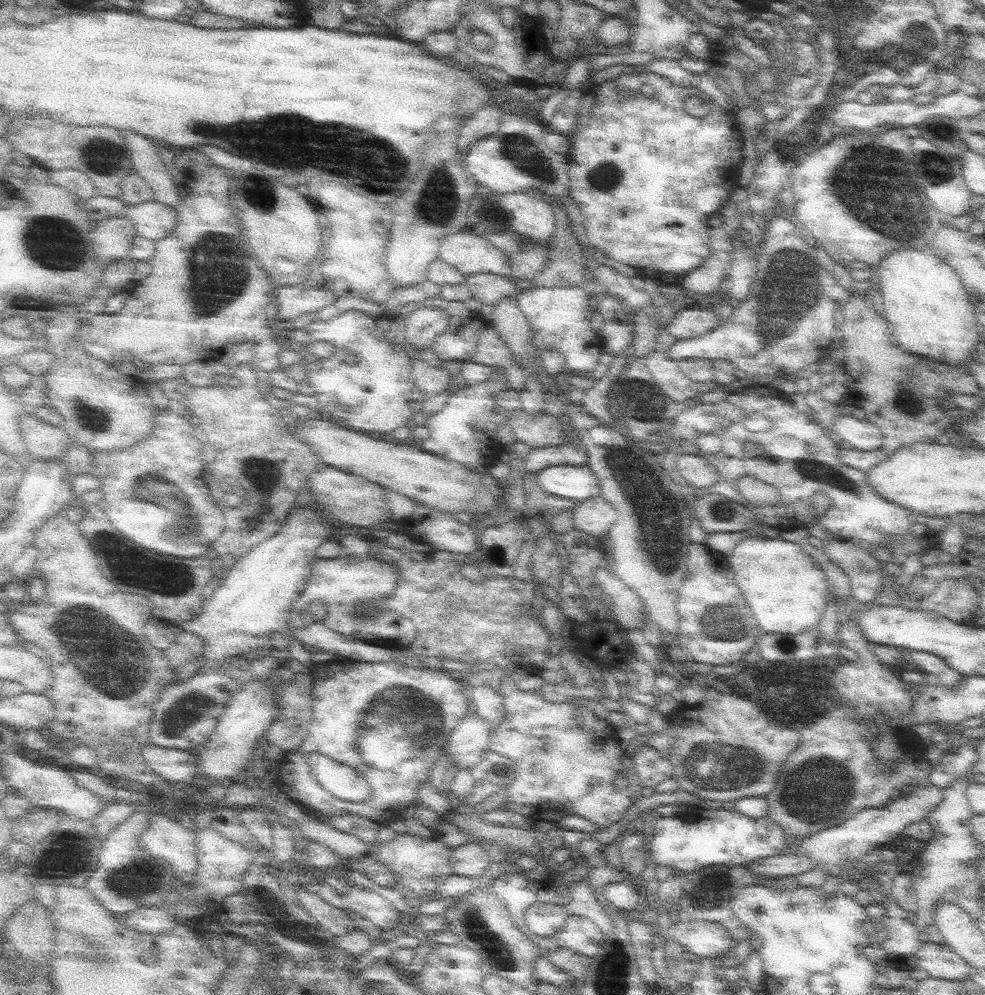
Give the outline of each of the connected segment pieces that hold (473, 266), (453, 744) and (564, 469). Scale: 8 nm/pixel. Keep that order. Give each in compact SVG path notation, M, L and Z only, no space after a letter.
M462 230L440 239L439 258L461 270L465 276L491 272L513 279L509 256L486 237Z
M471 711L452 731L445 752L460 768L472 768L492 750L492 733L495 728L475 711Z
M558 465L537 473L538 482L550 494L581 503L601 494L601 486L590 465Z

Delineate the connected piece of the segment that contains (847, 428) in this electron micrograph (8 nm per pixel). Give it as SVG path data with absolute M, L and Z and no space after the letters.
M848 412L835 418L834 430L848 440L858 450L876 450L882 446L884 435L877 424L870 422L867 418L859 420Z

